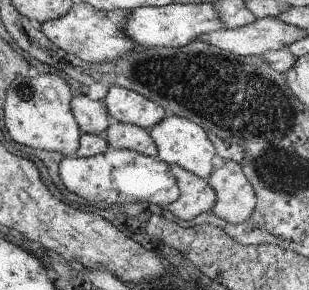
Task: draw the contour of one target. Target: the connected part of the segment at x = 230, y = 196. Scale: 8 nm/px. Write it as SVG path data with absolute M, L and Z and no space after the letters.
M232 161L225 163L207 179L215 193L212 211L225 222L238 225L252 216L256 196L250 182L246 182L240 164Z

